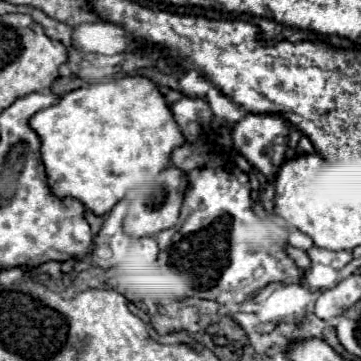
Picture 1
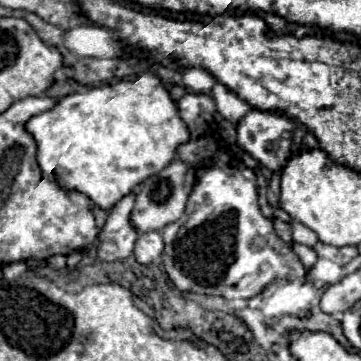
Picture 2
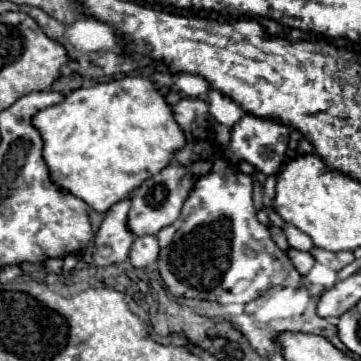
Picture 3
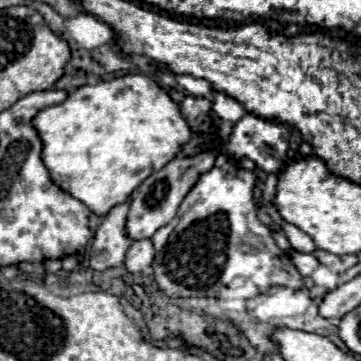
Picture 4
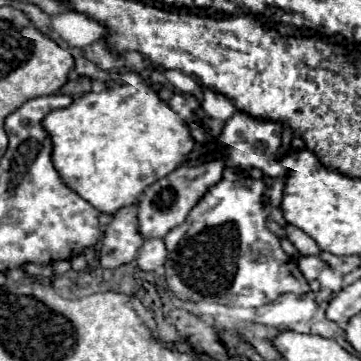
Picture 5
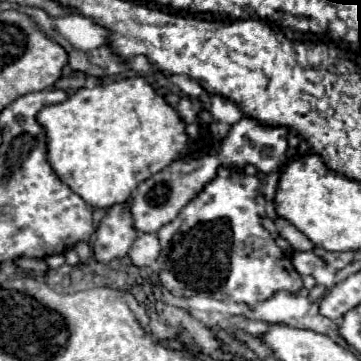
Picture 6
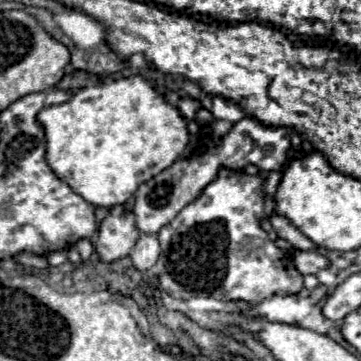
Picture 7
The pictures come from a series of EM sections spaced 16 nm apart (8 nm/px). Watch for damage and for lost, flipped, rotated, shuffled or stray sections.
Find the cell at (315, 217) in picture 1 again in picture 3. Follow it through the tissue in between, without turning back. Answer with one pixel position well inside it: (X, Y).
(339, 214)

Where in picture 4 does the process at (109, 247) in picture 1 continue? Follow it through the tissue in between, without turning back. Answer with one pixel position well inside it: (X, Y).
(110, 246)

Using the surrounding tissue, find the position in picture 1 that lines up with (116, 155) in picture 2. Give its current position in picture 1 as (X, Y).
(111, 160)

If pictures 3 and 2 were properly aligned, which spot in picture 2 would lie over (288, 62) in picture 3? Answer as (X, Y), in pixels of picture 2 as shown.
(293, 57)

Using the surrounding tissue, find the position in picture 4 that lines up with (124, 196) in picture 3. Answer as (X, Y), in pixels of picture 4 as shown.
(124, 198)

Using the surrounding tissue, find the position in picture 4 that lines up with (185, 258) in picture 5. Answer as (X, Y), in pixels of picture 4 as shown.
(173, 255)

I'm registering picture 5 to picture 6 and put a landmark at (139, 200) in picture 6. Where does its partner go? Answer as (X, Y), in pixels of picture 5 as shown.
(146, 204)

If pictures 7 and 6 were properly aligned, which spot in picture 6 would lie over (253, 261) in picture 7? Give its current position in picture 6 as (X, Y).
(256, 261)

